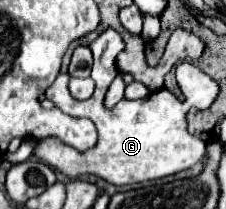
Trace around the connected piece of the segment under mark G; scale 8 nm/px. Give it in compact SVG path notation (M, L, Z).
M60 73L53 85L47 89L45 97L53 101L53 105L67 115L91 119L99 131L97 145L87 151L77 151L65 145L61 139L45 137L45 139L37 139L33 149L33 155L37 159L61 171L65 177L75 179L81 175L97 175L113 185L133 185L185 171L205 155L205 141L187 131L185 115L189 111L189 105L185 101L179 101L171 91L167 89L157 91L161 93L161 99L149 95L143 107L129 107L125 103L117 103L115 107L107 109L103 105L103 99L113 79L113 73L109 73L107 79L105 77L97 79L95 93L87 101L79 101L71 97L68 89L69 78L67 73Z

